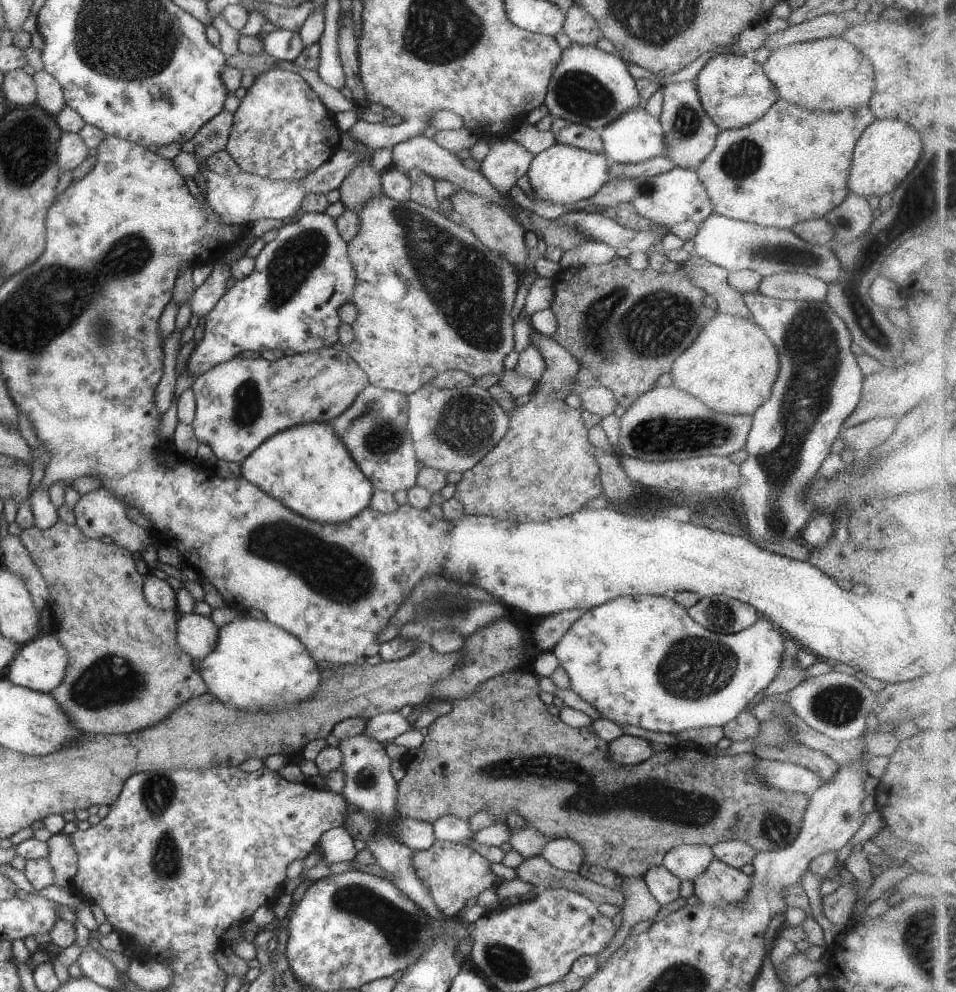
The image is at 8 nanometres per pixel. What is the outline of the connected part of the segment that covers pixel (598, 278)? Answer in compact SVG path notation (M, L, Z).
M616 257L606 264L568 268L568 274L560 269L558 275L568 278L554 282L554 300L550 310L557 318L558 328L551 337L566 348L580 365L576 389L581 392L603 386L614 393L618 404L626 408L630 408L638 396L652 390L662 374L672 370L674 360L696 340L704 324L717 312L704 306L708 292L694 286L686 269L681 266L666 274L650 267L630 268L627 259Z

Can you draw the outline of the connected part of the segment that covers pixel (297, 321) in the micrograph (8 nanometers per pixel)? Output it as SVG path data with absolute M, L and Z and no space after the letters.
M302 213L284 223L278 236L266 242L264 248L253 258L255 265L250 276L237 280L206 315L205 333L198 344L196 354L190 355L187 370L192 374L204 374L214 365L228 362L238 354L252 350L294 350L296 353L332 347L340 342L338 328L342 324L340 310L352 302L356 272L348 256L348 244L340 236L335 219L324 213Z

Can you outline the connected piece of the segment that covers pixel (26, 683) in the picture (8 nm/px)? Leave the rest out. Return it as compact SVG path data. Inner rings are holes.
M40 634L20 648L4 675L16 685L51 693L62 682L68 659L66 648L54 634Z

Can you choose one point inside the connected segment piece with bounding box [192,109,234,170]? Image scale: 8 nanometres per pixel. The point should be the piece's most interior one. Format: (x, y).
(213, 136)

